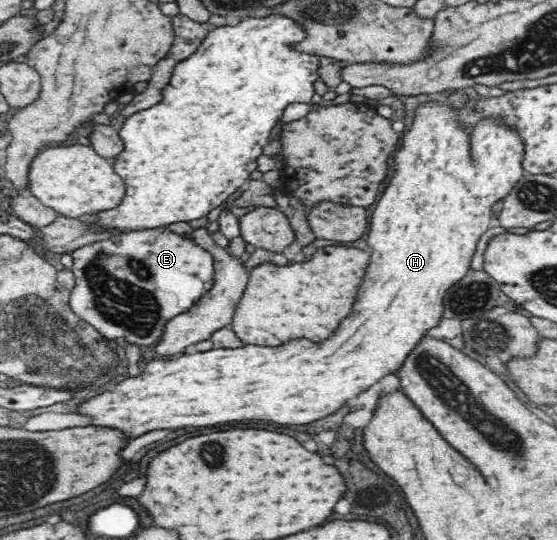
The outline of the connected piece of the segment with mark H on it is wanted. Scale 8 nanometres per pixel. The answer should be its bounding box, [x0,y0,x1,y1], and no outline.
[75,89,525,438]

